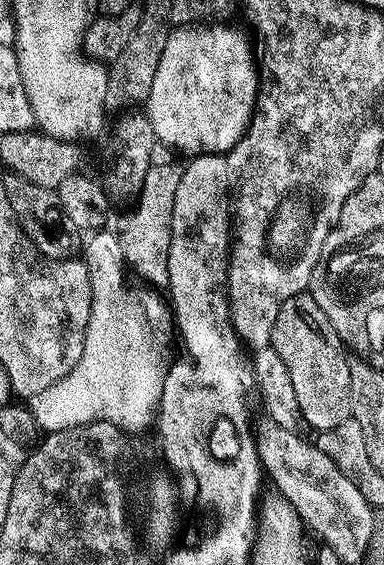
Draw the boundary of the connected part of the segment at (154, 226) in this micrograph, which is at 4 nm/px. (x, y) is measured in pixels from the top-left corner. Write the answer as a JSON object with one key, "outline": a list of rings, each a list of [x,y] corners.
{"outline":[[[155,163],[150,167],[143,186],[137,195],[134,212],[128,215],[118,232],[120,250],[125,261],[135,268],[150,284],[165,286],[168,282],[168,246],[171,238],[172,204],[176,186],[182,177],[181,165]]]}

